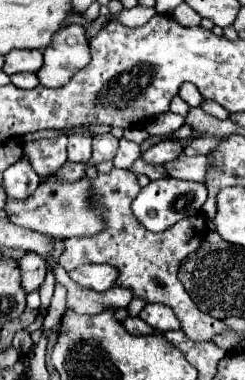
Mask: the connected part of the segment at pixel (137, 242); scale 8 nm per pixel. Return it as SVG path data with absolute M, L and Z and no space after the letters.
M112 168L112 172L108 174L98 174L92 180L92 188L94 188L92 202L108 210L108 228L102 234L96 234L90 238L66 238L64 252L59 259L61 266L64 266L66 270L74 270L82 264L94 262L94 264L110 264L118 268L120 272L118 286L132 288L134 296L140 296L146 302L160 302L170 306L182 322L182 332L190 340L210 342L216 334L222 334L224 330L228 330L228 326L222 320L200 312L198 306L188 296L188 292L184 290L182 282L178 280L180 262L190 252L198 250L204 238L204 228L206 228L204 214L194 214L192 218L184 218L178 224L174 224L170 230L150 232L138 222L138 218L134 216L130 208L136 194L140 192L140 184L134 172Z

